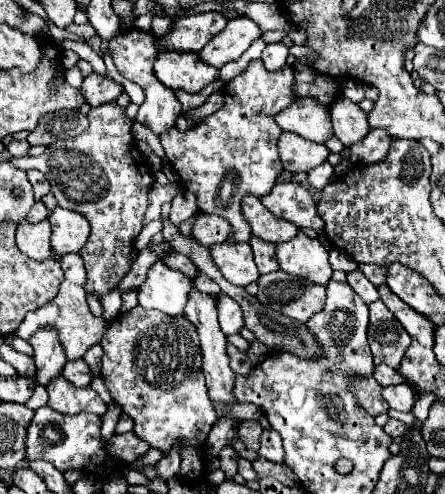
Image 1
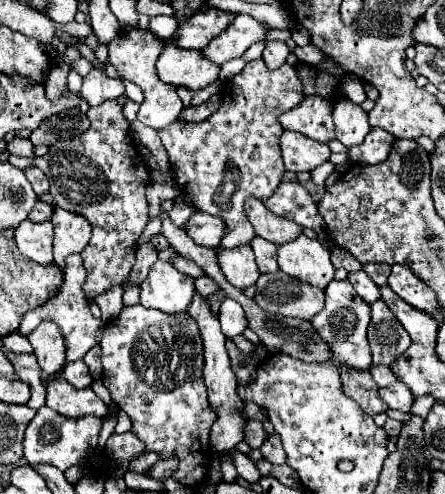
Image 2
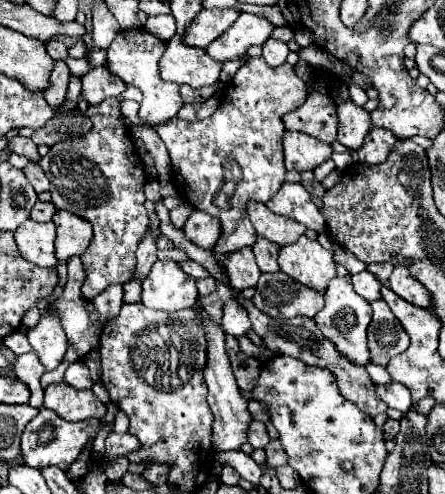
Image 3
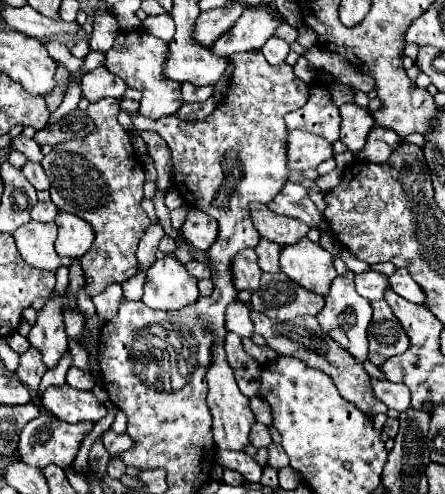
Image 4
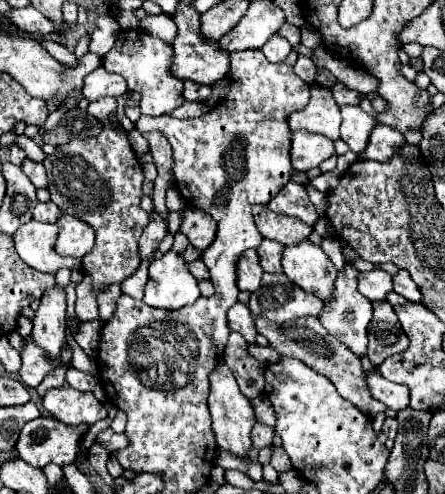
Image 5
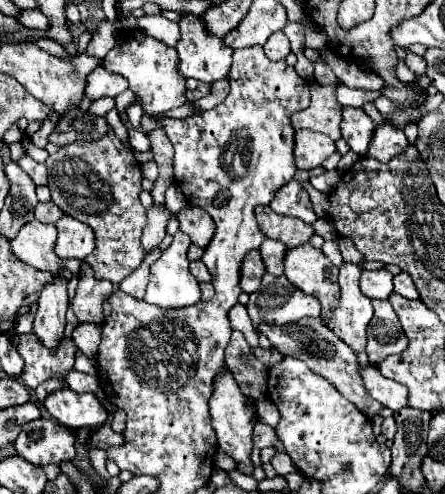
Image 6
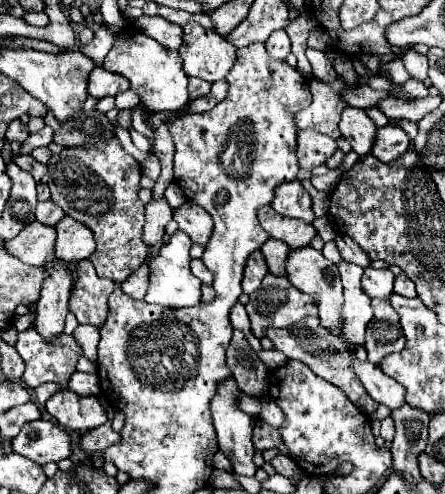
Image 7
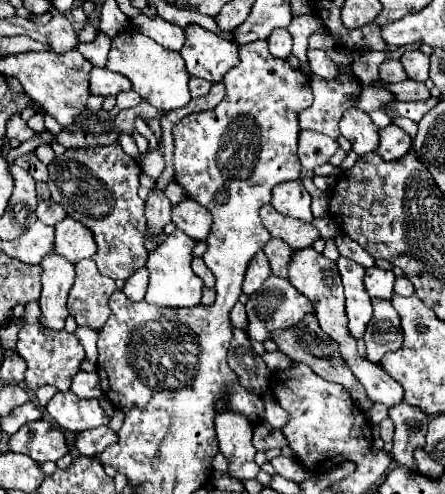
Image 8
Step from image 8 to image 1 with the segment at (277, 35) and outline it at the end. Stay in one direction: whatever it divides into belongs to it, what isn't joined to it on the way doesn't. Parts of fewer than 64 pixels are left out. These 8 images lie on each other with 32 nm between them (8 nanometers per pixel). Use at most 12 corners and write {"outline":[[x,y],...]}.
{"outline":[[284,42],[266,44],[262,62],[268,70],[286,64],[288,46]]}

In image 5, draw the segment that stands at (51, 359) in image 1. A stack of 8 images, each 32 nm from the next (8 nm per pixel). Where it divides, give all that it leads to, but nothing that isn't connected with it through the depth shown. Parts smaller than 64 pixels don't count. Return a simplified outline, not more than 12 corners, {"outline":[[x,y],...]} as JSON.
{"outline":[[66,290],[40,298],[32,338],[50,358],[66,342]]}

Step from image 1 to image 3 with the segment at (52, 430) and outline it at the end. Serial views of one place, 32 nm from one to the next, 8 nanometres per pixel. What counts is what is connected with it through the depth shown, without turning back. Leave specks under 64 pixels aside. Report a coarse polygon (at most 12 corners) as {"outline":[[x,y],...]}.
{"outline":[[42,406],[20,442],[22,460],[62,470],[96,436],[98,420],[66,422]]}

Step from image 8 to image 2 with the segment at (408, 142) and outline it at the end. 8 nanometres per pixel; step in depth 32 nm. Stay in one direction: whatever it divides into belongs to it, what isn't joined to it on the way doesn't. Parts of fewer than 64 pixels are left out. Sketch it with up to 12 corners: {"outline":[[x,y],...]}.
{"outline":[[382,128],[368,132],[348,156],[352,162],[378,164],[388,158],[394,136]]}

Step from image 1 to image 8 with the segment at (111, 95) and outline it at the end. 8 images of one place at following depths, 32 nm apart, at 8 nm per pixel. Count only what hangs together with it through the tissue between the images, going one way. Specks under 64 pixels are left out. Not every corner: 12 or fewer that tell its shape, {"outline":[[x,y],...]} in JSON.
{"outline":[[106,68],[90,72],[90,92],[116,96],[128,92],[126,76]]}

